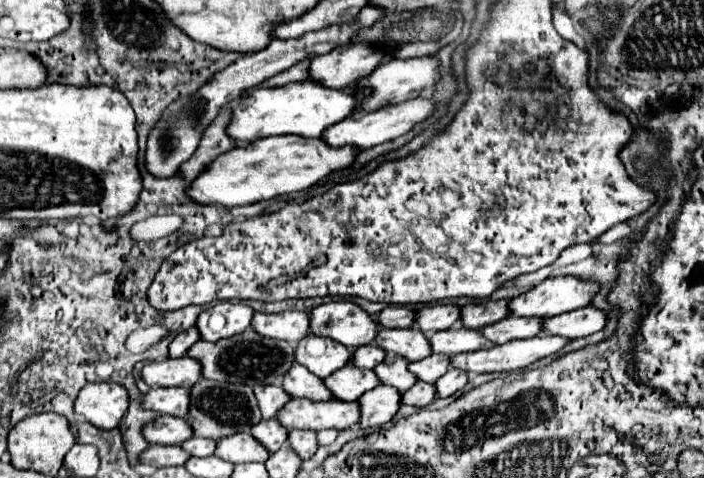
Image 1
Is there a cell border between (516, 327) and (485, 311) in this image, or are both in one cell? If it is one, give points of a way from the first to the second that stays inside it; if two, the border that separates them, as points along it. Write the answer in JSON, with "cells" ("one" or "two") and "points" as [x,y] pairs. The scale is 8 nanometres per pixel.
{"cells":"two","points":[[480,329],[485,326],[490,326],[495,322],[500,322],[501,320],[503,320],[503,318],[506,318],[510,315]]}

